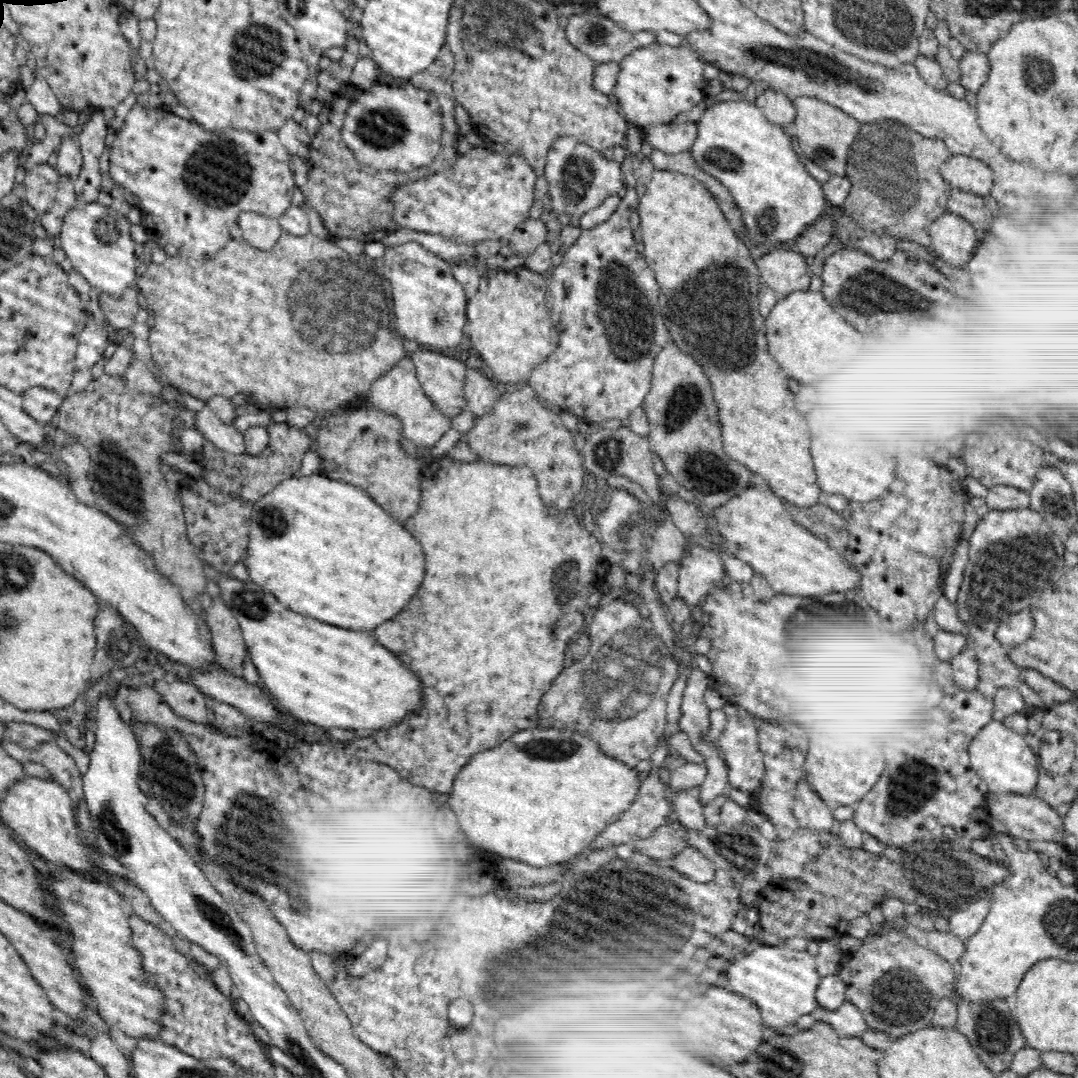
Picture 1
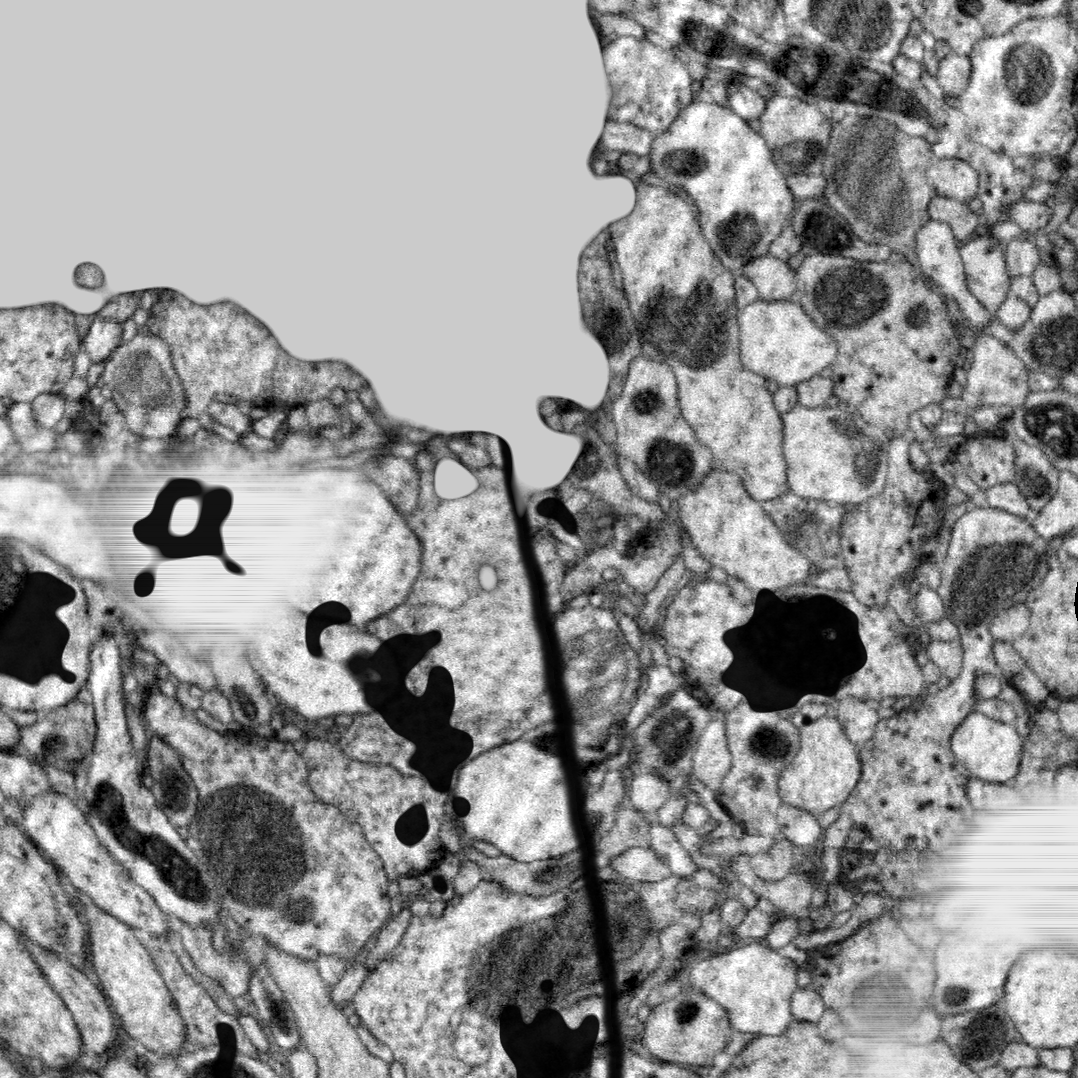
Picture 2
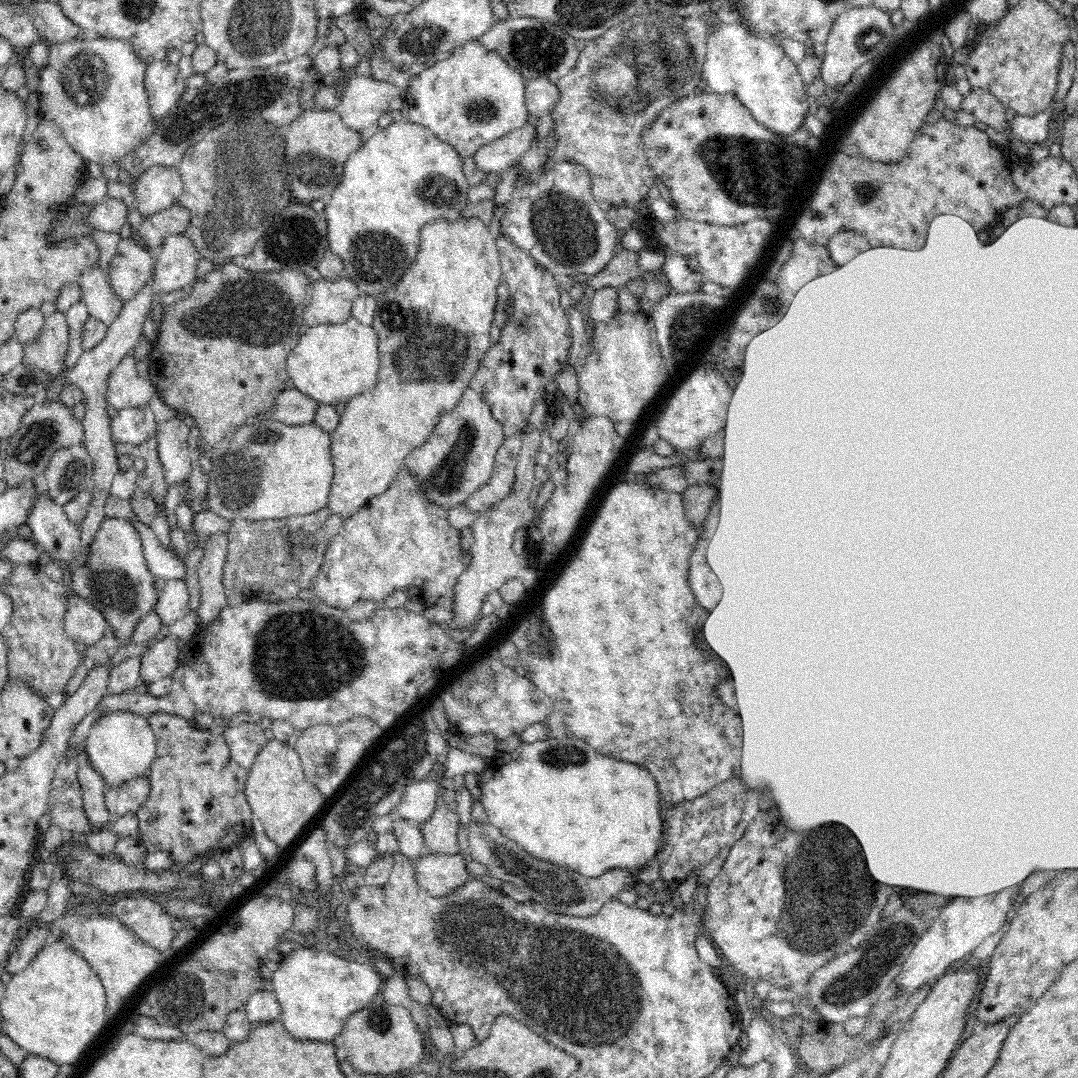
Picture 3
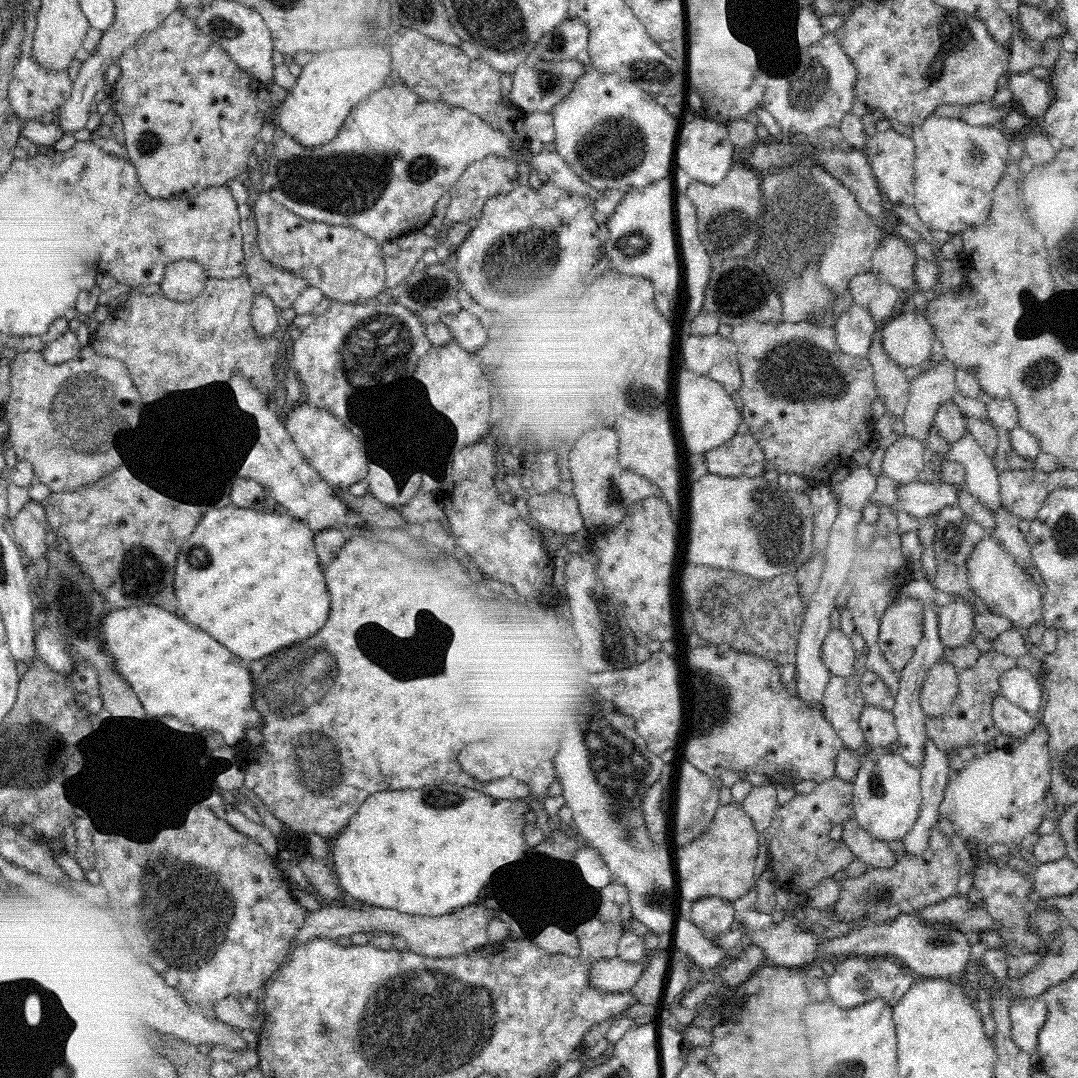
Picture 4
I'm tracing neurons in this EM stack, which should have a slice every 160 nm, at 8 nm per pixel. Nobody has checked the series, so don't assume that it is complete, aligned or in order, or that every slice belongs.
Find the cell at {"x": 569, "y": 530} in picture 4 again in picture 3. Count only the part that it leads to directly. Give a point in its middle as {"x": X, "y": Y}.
{"x": 504, "y": 467}

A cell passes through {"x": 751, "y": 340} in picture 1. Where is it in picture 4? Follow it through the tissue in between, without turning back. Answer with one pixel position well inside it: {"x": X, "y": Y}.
{"x": 641, "y": 372}

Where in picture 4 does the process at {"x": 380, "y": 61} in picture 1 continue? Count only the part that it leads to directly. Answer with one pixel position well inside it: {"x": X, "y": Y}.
{"x": 334, "y": 82}

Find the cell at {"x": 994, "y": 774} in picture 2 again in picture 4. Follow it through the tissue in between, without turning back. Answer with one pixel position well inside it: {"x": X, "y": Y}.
{"x": 888, "y": 797}

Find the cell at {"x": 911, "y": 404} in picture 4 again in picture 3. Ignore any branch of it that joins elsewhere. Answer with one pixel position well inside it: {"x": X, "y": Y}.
{"x": 103, "y": 305}

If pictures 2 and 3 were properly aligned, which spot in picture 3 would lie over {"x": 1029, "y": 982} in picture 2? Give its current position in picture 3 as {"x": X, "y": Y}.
{"x": 68, "y": 1001}

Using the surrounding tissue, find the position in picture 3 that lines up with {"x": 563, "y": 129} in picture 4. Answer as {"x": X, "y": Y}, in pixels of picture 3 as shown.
{"x": 532, "y": 93}

